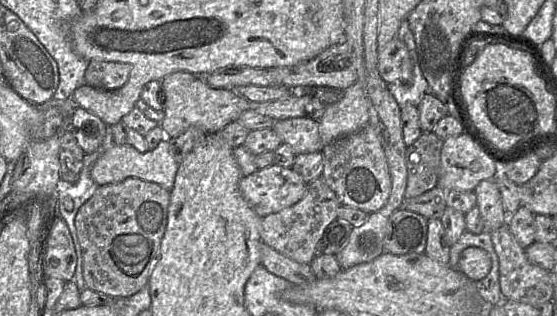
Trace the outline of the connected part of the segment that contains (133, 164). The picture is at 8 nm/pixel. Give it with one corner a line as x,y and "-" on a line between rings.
168,139
162,140
154,149
140,152
130,145
113,144
102,149
91,169
91,177
97,185
120,182
128,177
135,177
153,182
170,191
174,185
179,164
175,161

